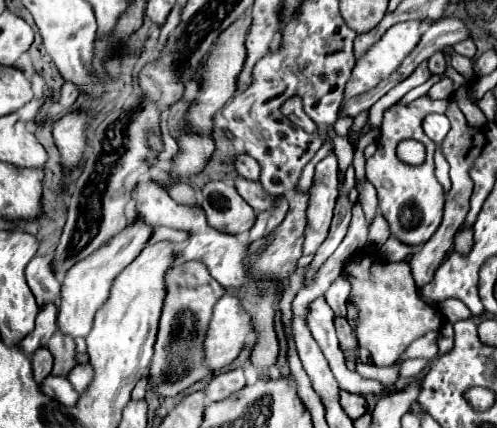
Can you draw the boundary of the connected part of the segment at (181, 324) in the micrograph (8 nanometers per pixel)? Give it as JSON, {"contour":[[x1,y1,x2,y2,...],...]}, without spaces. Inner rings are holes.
{"contour":[[197,261,173,265,173,271,169,271,169,279,165,279,165,283,169,285,169,293,165,295,165,307,159,319,155,357,149,367,149,377,153,389,159,395,169,397,207,377,209,369,203,363,203,337,211,319,213,303,223,295,223,289,209,275,207,267]]}

